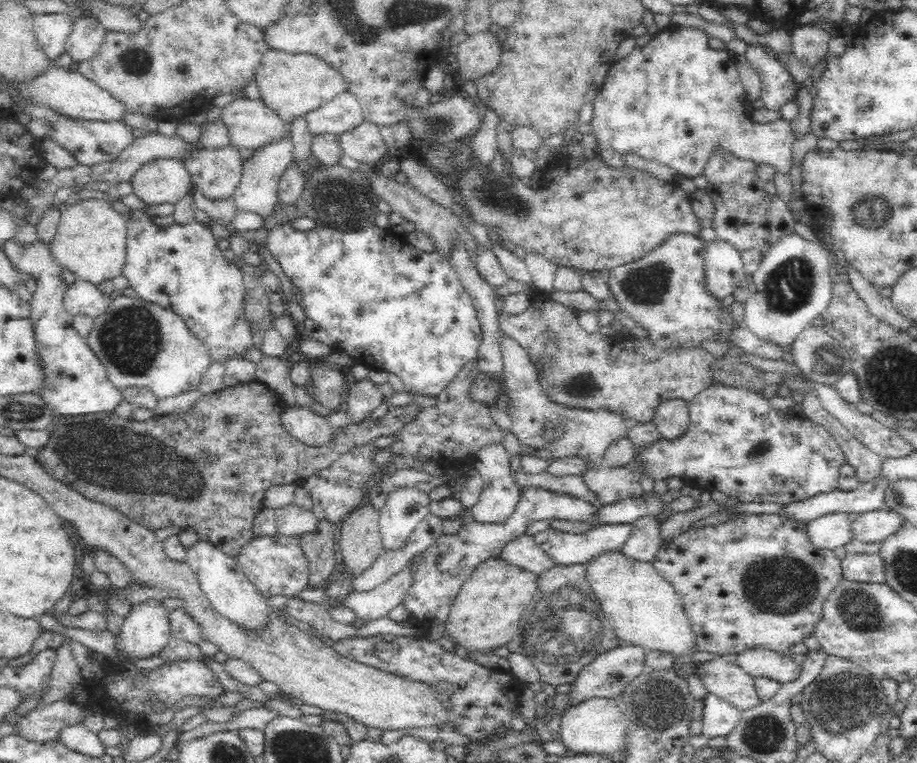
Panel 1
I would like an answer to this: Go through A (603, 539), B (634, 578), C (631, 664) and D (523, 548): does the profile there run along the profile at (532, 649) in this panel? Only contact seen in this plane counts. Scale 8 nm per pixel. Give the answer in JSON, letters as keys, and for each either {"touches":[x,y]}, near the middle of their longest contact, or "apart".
{"A":{"touches":[569,564]},"B":{"touches":[599,604]},"C":{"touches":[591,661]},"D":{"touches":[545,569]}}

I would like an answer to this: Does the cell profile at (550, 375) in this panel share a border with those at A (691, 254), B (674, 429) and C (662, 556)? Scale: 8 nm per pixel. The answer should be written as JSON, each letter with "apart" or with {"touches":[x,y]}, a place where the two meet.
{"A":{"touches":[671,346]},"B":{"touches":[667,399]},"C":"apart"}

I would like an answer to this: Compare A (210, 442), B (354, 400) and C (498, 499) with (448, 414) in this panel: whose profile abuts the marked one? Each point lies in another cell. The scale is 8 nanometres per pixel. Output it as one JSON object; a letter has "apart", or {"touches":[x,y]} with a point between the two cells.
{"A":{"touches":[412,418]},"B":"apart","C":{"touches":[485,444]}}

